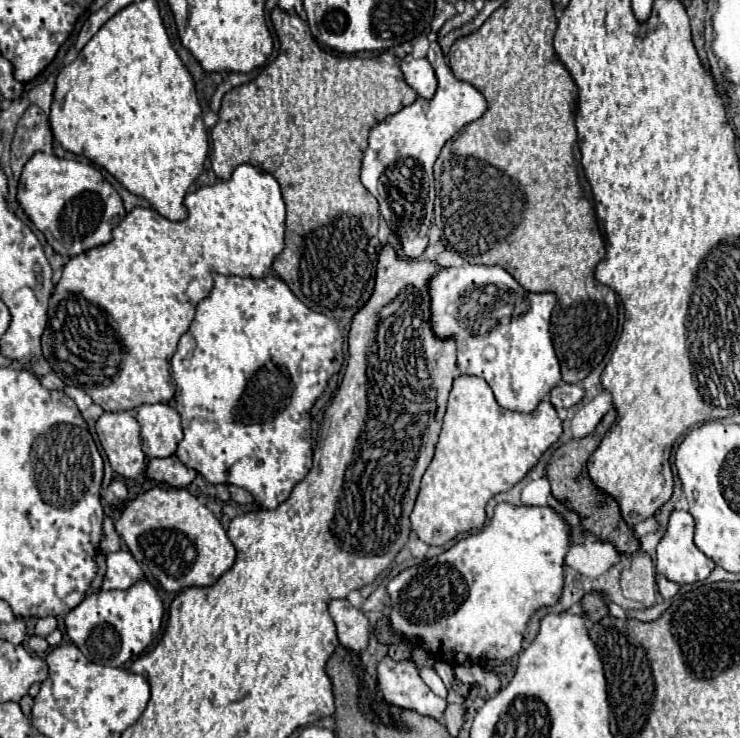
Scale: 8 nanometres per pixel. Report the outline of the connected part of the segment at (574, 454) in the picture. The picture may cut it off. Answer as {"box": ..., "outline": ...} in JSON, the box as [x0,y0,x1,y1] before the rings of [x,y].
{"box":[545,409,639,555],"outline":[[[611,409],[603,419],[601,423],[595,427],[595,431],[583,439],[571,439],[569,443],[561,445],[553,455],[551,459],[547,461],[547,467],[545,467],[545,477],[549,479],[551,483],[551,495],[557,499],[557,501],[563,501],[565,507],[569,511],[575,511],[581,519],[581,527],[587,535],[593,535],[595,539],[599,541],[605,541],[605,543],[611,543],[615,547],[617,553],[621,555],[633,555],[637,549],[639,549],[639,541],[633,537],[631,529],[625,525],[625,521],[621,519],[619,515],[619,507],[617,503],[607,497],[605,493],[601,493],[599,489],[593,487],[589,475],[587,475],[587,459],[591,457],[591,453],[599,447],[601,439],[605,437],[605,433],[609,431],[609,427],[613,425],[615,421],[615,409]]]}

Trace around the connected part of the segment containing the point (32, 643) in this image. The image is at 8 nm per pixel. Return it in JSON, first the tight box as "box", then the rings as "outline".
{"box":[27,635,49,657],"outline":[[[33,635],[33,637],[29,637],[29,639],[27,639],[27,647],[29,647],[33,653],[41,655],[41,657],[45,657],[45,655],[47,655],[47,651],[49,651],[47,641],[45,641],[43,637],[37,637],[37,635]]]}

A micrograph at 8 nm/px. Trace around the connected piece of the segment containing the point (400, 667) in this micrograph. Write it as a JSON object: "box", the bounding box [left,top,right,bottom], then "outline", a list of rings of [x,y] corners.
{"box":[377,657,437,715],"outline":[[[385,657],[377,667],[379,689],[385,701],[401,709],[413,709],[421,715],[437,715],[437,695],[421,681],[417,665],[413,661],[393,661]]]}

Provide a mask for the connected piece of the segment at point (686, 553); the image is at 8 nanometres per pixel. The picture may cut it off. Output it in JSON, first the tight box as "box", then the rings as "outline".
{"box":[657,511,715,583],"outline":[[[673,511],[669,515],[669,523],[667,523],[667,531],[661,537],[659,545],[657,545],[657,573],[679,583],[697,583],[697,581],[705,581],[709,577],[709,573],[713,571],[715,563],[697,549],[697,545],[693,543],[693,517],[689,515],[689,511]]]}

